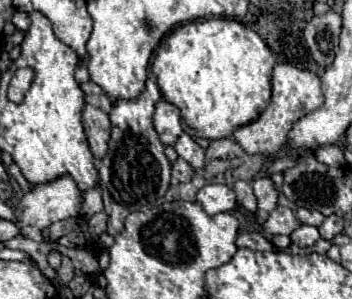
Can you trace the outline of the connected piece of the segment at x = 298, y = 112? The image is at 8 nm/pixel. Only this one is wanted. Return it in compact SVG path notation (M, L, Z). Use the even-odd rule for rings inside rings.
M279 62L272 72L272 100L268 108L250 124L240 126L234 132L234 138L248 154L274 154L286 144L288 130L292 122L296 122L302 114L308 114L324 104L324 96L320 90L320 78L310 70L297 67L289 62Z

